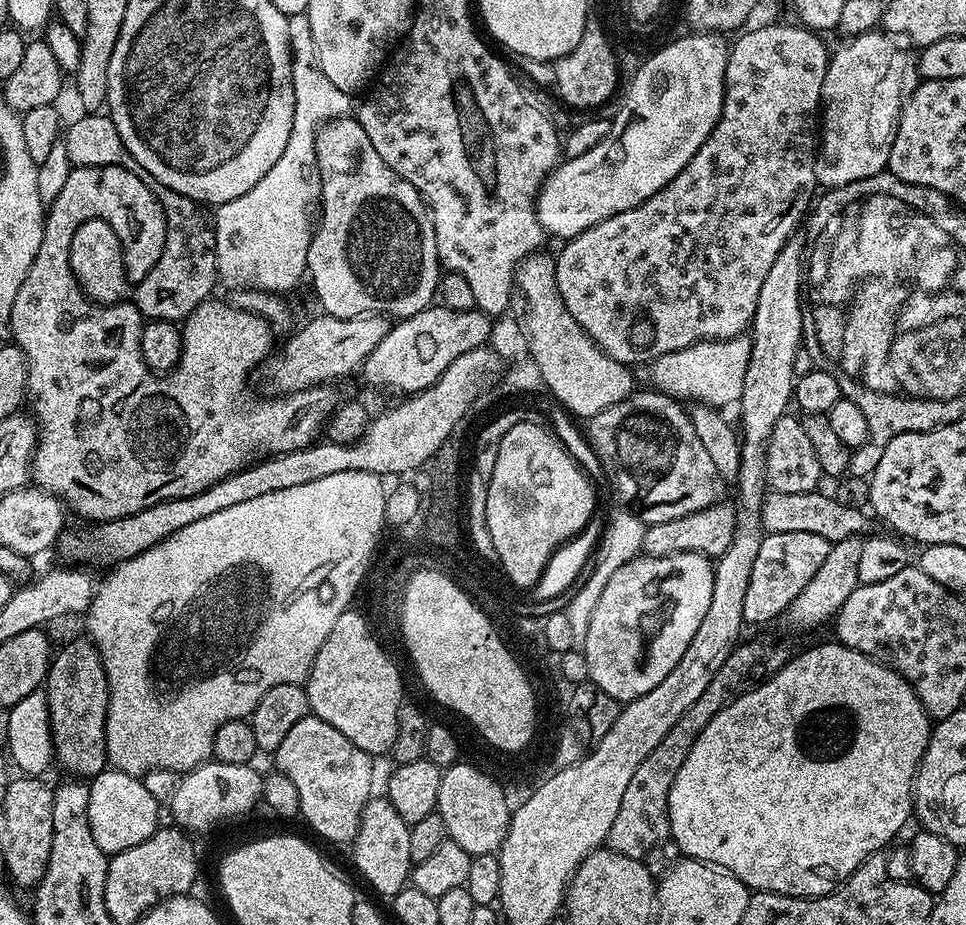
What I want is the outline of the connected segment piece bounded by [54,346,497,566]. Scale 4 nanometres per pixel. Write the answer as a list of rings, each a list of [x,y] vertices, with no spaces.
[[[483,346],[470,350],[455,358],[448,369],[442,373],[441,384],[428,392],[425,388],[416,393],[418,400],[409,395],[401,404],[388,408],[380,417],[368,425],[368,432],[353,444],[333,444],[331,442],[313,443],[306,448],[293,452],[279,452],[277,456],[265,456],[247,468],[230,474],[219,480],[214,486],[202,490],[193,496],[177,500],[163,500],[153,508],[138,510],[126,518],[106,520],[91,525],[89,532],[61,532],[54,545],[54,552],[61,556],[68,566],[92,566],[88,564],[108,564],[115,566],[122,560],[129,560],[156,544],[162,543],[170,534],[178,534],[182,526],[206,518],[209,514],[218,514],[238,502],[250,502],[250,498],[259,498],[261,494],[274,494],[274,490],[287,490],[289,486],[302,486],[314,482],[314,478],[326,478],[330,474],[342,474],[342,470],[362,470],[374,472],[381,478],[388,478],[391,472],[403,474],[408,465],[420,463],[440,440],[447,436],[468,402],[476,395],[482,381],[491,380],[497,372],[497,358],[491,347]]]

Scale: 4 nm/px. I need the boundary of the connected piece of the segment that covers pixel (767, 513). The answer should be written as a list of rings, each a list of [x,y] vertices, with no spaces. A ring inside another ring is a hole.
[[[817,490],[806,494],[782,494],[769,491],[760,507],[760,523],[765,533],[781,532],[782,534],[819,534],[829,542],[845,540],[851,536],[863,537],[869,531],[865,513],[859,508],[842,506],[835,495],[823,496]]]

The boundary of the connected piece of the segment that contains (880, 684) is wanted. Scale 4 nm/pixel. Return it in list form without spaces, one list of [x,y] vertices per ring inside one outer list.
[[[839,642],[831,643],[816,644],[805,652],[797,651],[788,664],[782,666],[782,670],[729,700],[722,710],[718,710],[718,714],[714,714],[714,718],[710,718],[710,722],[706,722],[694,746],[690,746],[690,754],[686,754],[686,762],[682,762],[682,770],[678,770],[674,778],[674,786],[670,786],[670,839],[680,847],[685,857],[703,860],[705,864],[724,869],[731,876],[740,879],[749,890],[777,892],[780,896],[801,898],[835,892],[850,878],[850,874],[854,874],[854,870],[858,870],[858,866],[862,866],[867,856],[887,849],[893,843],[891,840],[903,830],[908,816],[910,820],[914,812],[912,781],[920,768],[928,739],[932,736],[933,721],[906,678],[902,678],[885,664],[871,660],[866,654],[858,654],[858,650],[850,650]]]

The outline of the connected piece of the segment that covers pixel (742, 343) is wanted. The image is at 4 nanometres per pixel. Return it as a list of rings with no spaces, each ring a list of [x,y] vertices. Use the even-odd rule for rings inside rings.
[[[747,335],[735,336],[729,340],[703,340],[694,346],[662,354],[657,360],[651,361],[651,387],[666,396],[681,398],[686,402],[727,409],[727,404],[735,405],[740,399],[751,353],[752,341]]]

